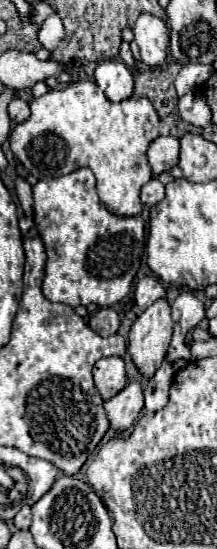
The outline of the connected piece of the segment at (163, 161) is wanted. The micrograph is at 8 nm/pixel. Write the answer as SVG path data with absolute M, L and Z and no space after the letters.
M172 135L158 137L148 147L148 161L152 167L154 177L158 177L164 171L170 171L174 165L178 165L180 157L180 141Z

